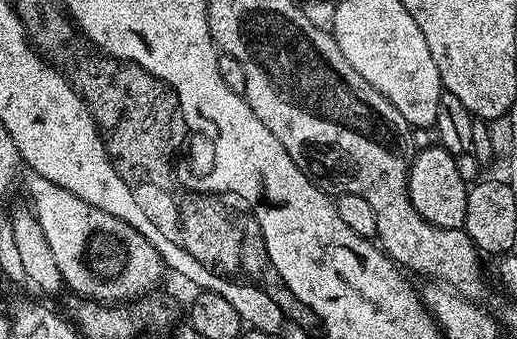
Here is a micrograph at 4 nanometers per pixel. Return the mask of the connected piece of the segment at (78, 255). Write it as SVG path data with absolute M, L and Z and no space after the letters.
M37 175L29 179L31 181L26 185L30 192L29 208L34 210L40 228L44 231L44 239L48 239L52 247L52 256L56 259L56 267L67 290L78 293L74 295L79 298L100 301L103 305L133 303L157 290L154 288L161 283L164 274L162 257L156 247L152 247L152 243L140 235L140 231L124 223L124 219L116 219L116 215L108 215L108 211L92 207L92 203L84 203L84 199L72 195L72 191L64 191L64 187L56 187L56 183L48 179Z

